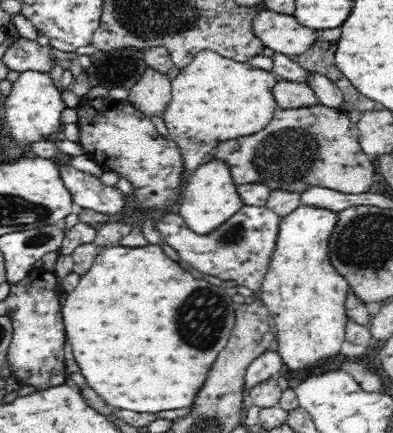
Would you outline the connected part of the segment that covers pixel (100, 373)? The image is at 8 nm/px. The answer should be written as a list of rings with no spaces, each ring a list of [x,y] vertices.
[[[149,244],[144,247],[124,247],[121,245],[105,247],[96,257],[95,264],[91,270],[81,278],[79,286],[70,291],[69,298],[63,306],[63,322],[67,330],[67,340],[73,346],[75,360],[87,380],[87,384],[111,406],[112,409],[130,410],[133,412],[163,412],[163,410],[175,410],[175,408],[187,408],[193,404],[193,400],[202,389],[207,378],[207,370],[212,367],[217,354],[225,348],[235,322],[235,303],[233,302],[232,291],[205,282],[205,279],[197,279],[191,272],[181,268],[175,260],[171,260],[163,248],[157,244]]]

